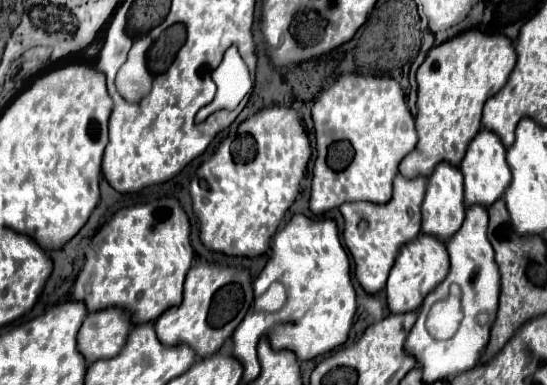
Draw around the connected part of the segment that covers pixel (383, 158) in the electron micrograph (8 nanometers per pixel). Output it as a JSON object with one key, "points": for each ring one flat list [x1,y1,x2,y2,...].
{"points":[[355,73,341,75,315,99,311,117,317,139,317,159,313,165,313,187,309,201,309,209,313,211,313,215,323,215,349,201,371,201,377,205,387,203,391,199,391,183,397,175,399,161,417,145,415,119,407,109,407,101,399,83,391,77,371,77]]}

